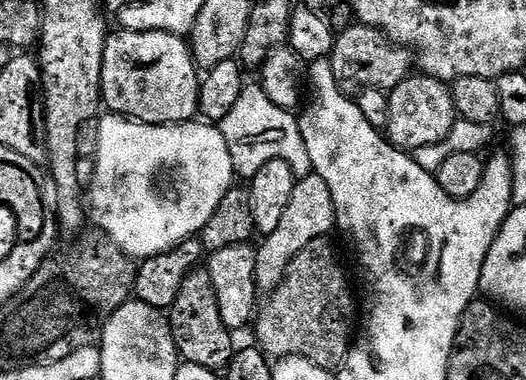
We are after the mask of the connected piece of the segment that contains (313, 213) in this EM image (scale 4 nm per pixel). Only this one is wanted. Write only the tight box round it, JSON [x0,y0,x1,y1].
[255,174,336,294]

